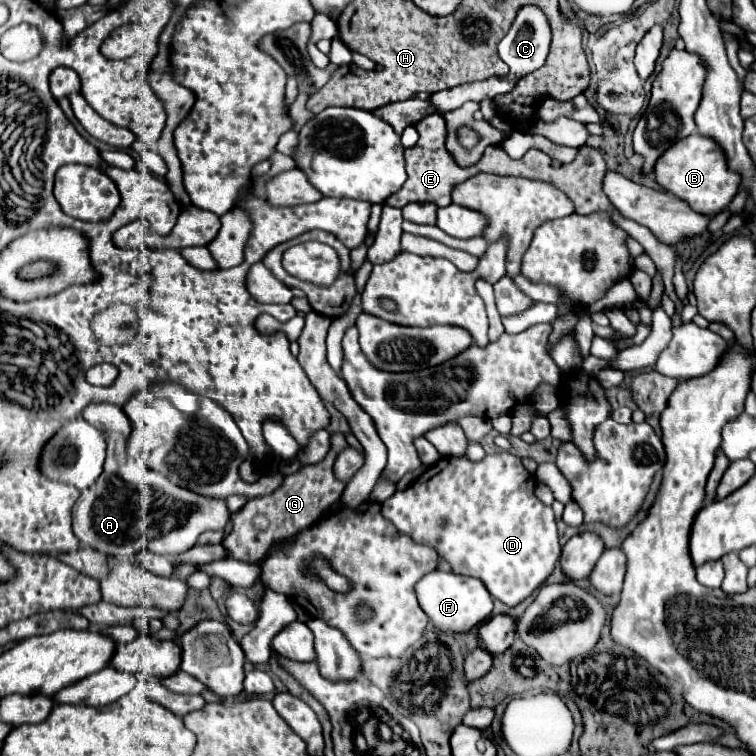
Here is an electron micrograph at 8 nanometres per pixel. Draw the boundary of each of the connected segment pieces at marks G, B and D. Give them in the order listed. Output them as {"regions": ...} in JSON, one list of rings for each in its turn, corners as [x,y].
{"regions":[[[[332,433],[332,447],[324,461],[316,465],[304,465],[298,473],[286,475],[282,485],[272,495],[254,497],[238,513],[234,513],[232,515],[234,529],[222,543],[226,547],[228,559],[244,563],[260,563],[266,559],[272,545],[298,535],[302,529],[316,523],[322,517],[322,513],[334,507],[342,499],[342,491],[346,485],[334,475],[334,461],[344,447],[348,447],[344,435]]],[[[698,133],[684,137],[682,141],[674,143],[656,163],[654,175],[658,185],[662,185],[666,191],[674,193],[676,197],[690,203],[692,209],[696,209],[702,215],[714,217],[724,207],[730,205],[732,197],[740,189],[740,173],[728,169],[728,157],[724,157],[722,147],[714,139],[702,137]]],[[[506,451],[494,453],[494,455],[486,455],[482,461],[468,461],[466,457],[450,457],[450,459],[444,457],[444,459],[440,459],[438,463],[430,465],[430,467],[424,471],[424,475],[418,477],[410,487],[406,487],[404,491],[396,491],[390,499],[386,499],[386,501],[382,503],[382,513],[384,513],[384,517],[386,517],[388,521],[394,523],[394,527],[396,527],[400,533],[410,535],[410,537],[412,537],[414,541],[418,541],[418,543],[432,545],[432,547],[438,551],[438,555],[452,565],[452,571],[454,571],[454,573],[480,579],[480,581],[486,585],[488,593],[492,593],[494,599],[500,599],[500,601],[502,601],[504,605],[508,605],[508,607],[518,605],[518,603],[524,601],[534,589],[538,589],[538,587],[546,581],[546,577],[554,571],[554,567],[556,567],[556,563],[558,563],[558,559],[560,559],[560,543],[558,543],[558,529],[556,529],[556,521],[554,521],[554,511],[552,511],[552,507],[542,505],[542,503],[538,501],[538,497],[534,495],[534,477],[522,467],[520,457],[514,457],[512,453],[506,453]]]]}

